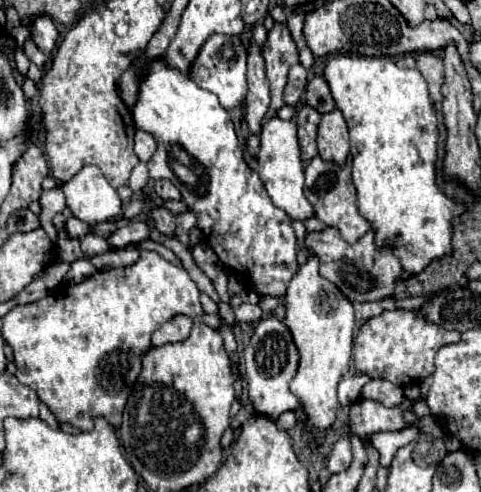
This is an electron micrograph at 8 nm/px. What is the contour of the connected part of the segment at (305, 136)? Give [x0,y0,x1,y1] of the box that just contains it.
[297,105,321,159]

